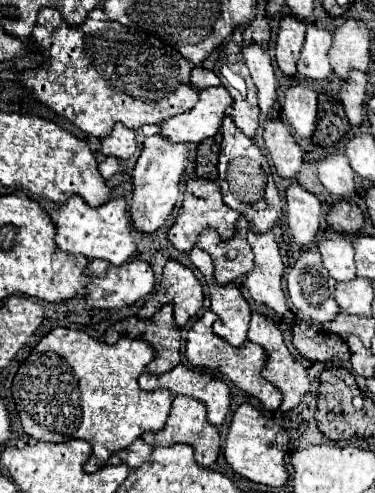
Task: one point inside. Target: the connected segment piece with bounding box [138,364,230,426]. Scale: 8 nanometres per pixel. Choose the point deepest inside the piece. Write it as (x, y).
(212, 392)

